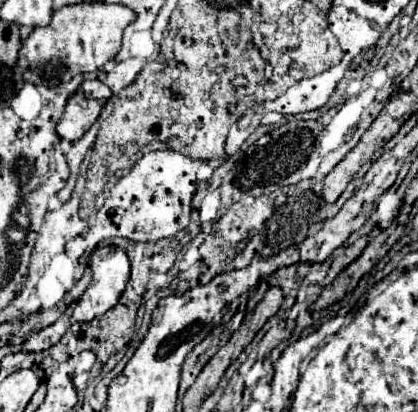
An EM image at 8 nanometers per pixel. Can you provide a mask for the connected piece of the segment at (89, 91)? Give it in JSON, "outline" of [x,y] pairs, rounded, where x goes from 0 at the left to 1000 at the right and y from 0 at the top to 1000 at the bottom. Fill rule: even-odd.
{"outline":[[[201,194],[196,199],[196,223],[206,238],[225,238],[225,243],[258,243],[268,233],[263,214],[254,204],[244,204],[239,194]]]}

